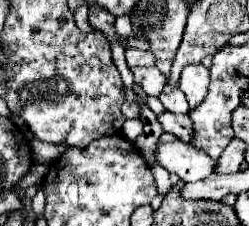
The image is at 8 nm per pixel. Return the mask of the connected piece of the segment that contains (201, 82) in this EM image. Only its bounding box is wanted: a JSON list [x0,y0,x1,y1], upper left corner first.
[179,64,209,108]

